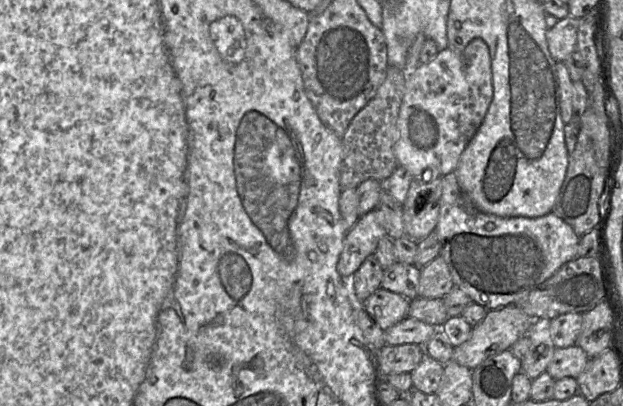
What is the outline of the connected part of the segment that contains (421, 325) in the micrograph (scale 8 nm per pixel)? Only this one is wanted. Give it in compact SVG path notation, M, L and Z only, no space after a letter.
M406 317L384 330L387 345L417 344L424 346L439 328L420 320Z

